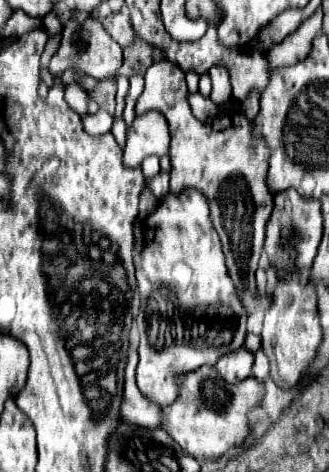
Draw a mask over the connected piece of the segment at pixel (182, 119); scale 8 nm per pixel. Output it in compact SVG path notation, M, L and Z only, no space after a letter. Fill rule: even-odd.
M155 61L147 73L145 73L145 89L141 97L137 99L135 113L143 115L145 111L159 111L165 115L169 127L171 127L171 145L169 145L169 157L171 157L171 181L169 181L169 191L171 193L181 193L185 189L197 189L201 191L207 201L209 201L209 217L213 227L217 229L229 275L237 287L239 299L249 311L267 311L269 309L269 295L259 295L255 289L255 269L263 251L263 241L265 241L265 225L271 217L273 209L273 195L269 195L269 189L265 187L265 159L269 157L269 151L265 151L265 141L253 137L253 125L245 115L231 115L231 117L221 117L217 119L215 125L201 123L199 119L193 117L187 101L187 85L183 89L183 79L185 73L171 61ZM163 89L171 91L171 105L167 105L161 97Z

